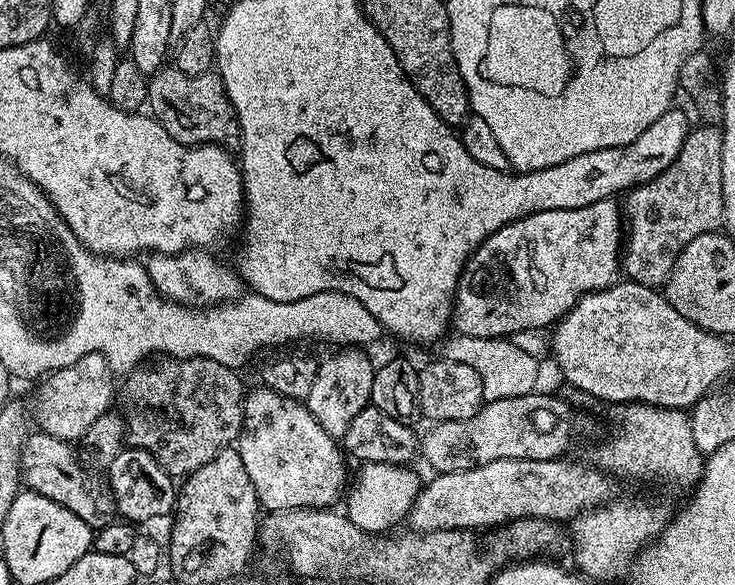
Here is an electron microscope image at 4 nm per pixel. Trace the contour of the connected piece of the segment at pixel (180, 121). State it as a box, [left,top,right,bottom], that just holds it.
[147,66,241,150]

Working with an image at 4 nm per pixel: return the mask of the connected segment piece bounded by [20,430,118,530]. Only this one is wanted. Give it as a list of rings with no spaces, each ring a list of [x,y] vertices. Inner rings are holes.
[[[39,430],[33,431],[24,441],[20,453],[20,475],[25,489],[50,498],[50,502],[58,502],[58,506],[66,506],[82,522],[86,522],[94,530],[99,530],[117,519],[118,509],[116,498],[111,488],[103,479],[91,476],[84,469],[82,461],[76,457],[76,452],[67,440],[59,440],[50,434]]]

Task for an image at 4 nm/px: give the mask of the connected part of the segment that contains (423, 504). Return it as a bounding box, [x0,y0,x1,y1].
[406,458,613,533]

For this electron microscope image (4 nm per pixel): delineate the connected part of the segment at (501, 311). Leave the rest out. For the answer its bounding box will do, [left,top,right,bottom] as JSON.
[451,199,622,338]

